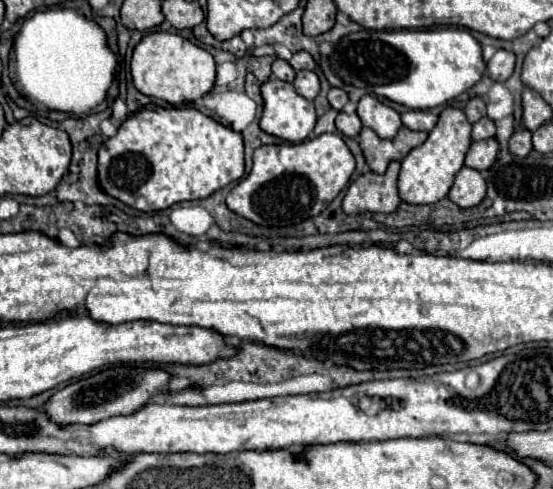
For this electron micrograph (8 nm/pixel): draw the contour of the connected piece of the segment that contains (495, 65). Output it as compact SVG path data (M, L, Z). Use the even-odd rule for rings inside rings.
M499 49L489 61L487 61L487 73L493 81L507 81L515 69L515 53Z

